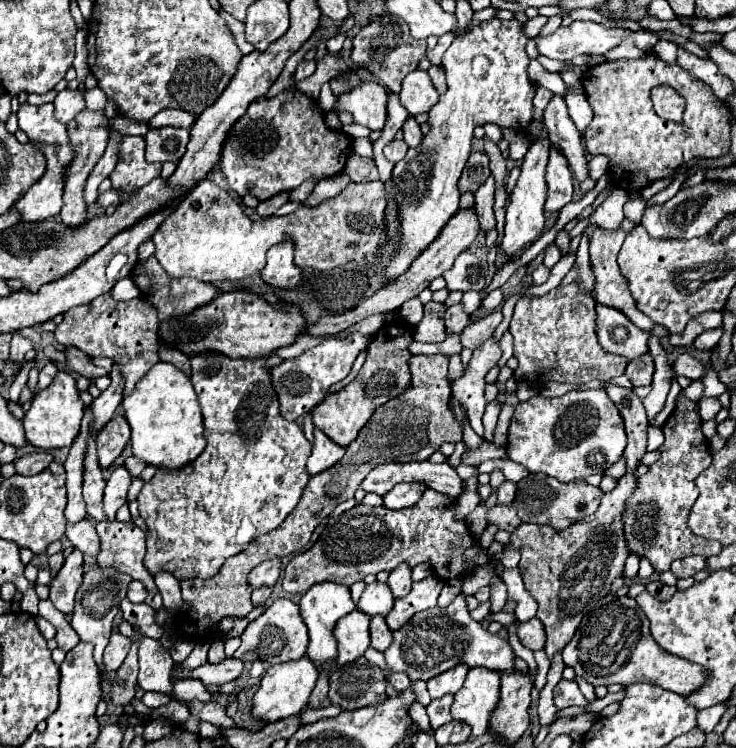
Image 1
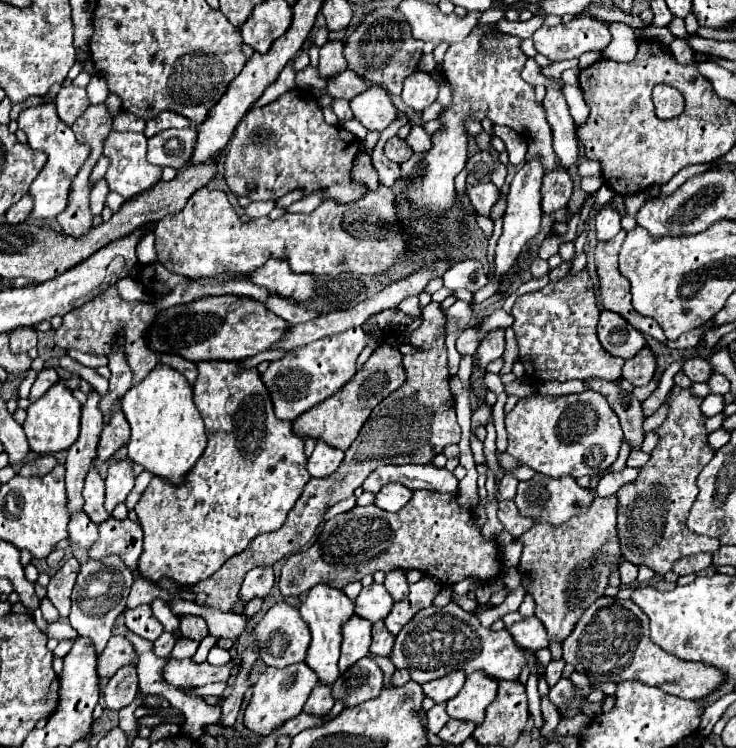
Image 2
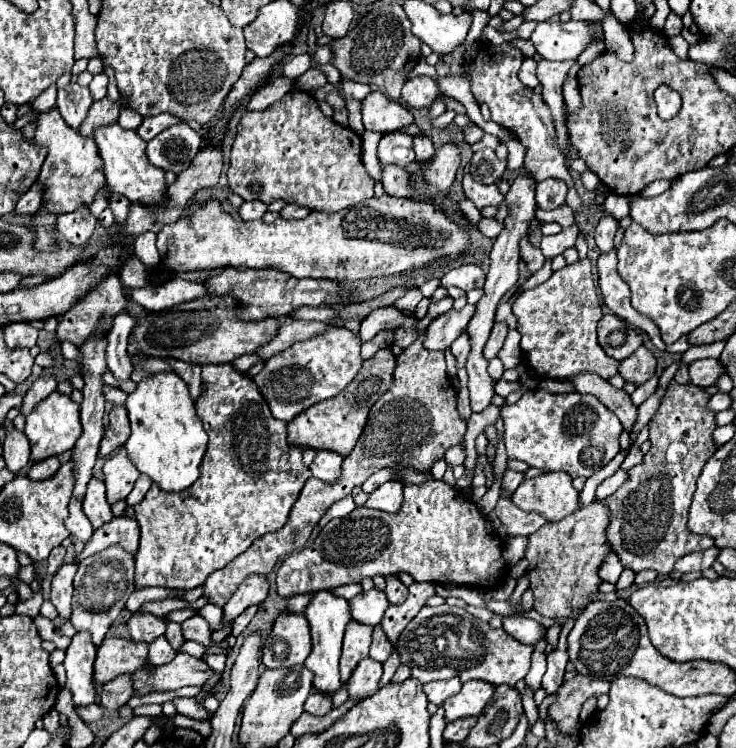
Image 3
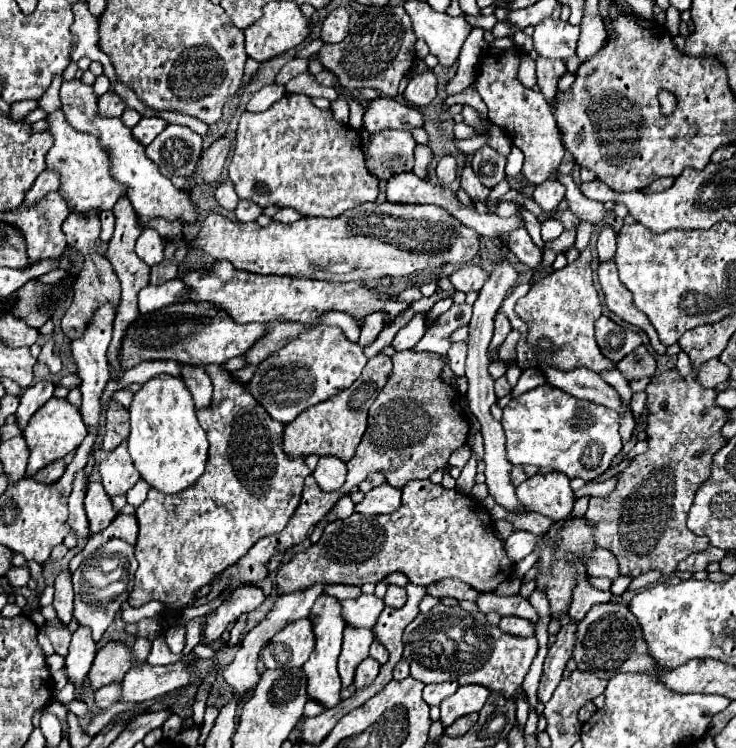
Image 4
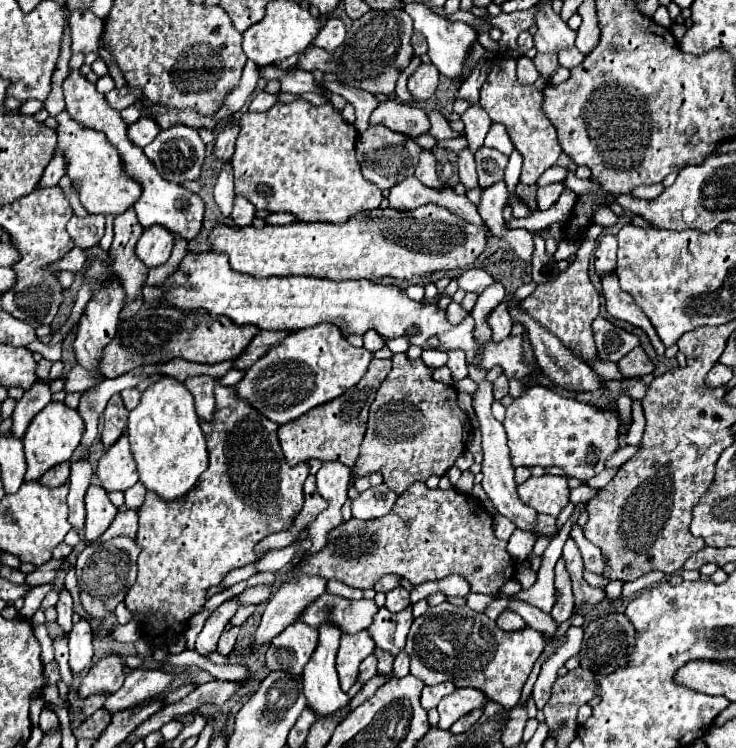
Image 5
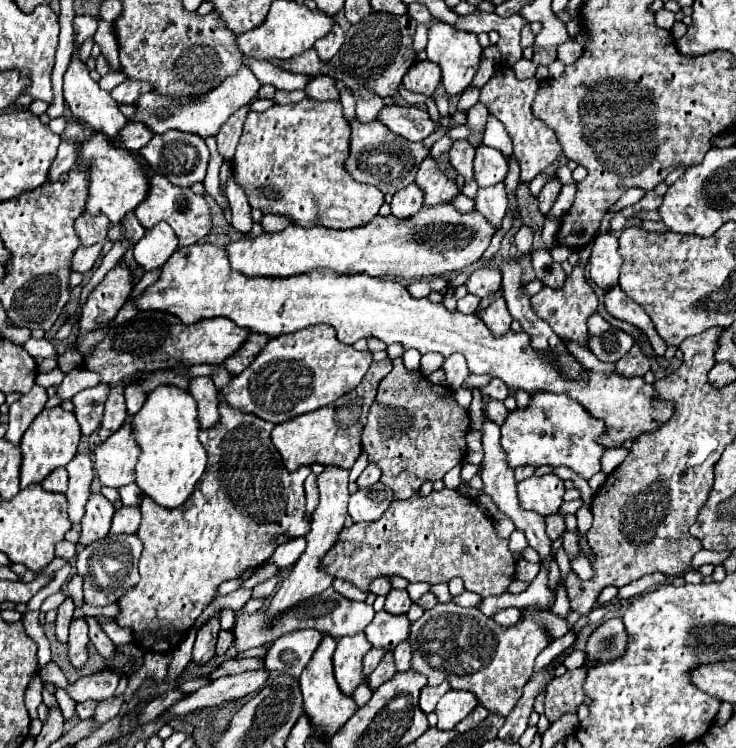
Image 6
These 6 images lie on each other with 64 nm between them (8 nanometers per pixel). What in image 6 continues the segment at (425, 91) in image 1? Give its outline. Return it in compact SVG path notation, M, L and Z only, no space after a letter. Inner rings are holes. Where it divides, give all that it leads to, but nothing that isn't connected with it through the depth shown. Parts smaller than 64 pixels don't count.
M418 60L404 76L402 86L410 92L420 92L432 96L440 84L440 68L430 60Z

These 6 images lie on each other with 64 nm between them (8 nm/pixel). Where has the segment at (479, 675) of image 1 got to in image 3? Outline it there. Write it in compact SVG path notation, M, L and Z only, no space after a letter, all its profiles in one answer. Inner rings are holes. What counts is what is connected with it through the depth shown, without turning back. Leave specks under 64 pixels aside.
M474 680L474 682L462 684L462 690L454 698L448 698L442 704L446 722L482 714L484 706L490 702L492 694L494 694L494 686L486 686L486 682Z

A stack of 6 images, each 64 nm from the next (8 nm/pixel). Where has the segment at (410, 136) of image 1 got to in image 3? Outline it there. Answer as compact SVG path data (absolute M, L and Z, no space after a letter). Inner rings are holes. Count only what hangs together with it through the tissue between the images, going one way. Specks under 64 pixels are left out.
M424 134L414 136L414 150L416 150L416 162L418 164L424 164L426 160L430 160L434 156L432 140L428 136L424 136Z

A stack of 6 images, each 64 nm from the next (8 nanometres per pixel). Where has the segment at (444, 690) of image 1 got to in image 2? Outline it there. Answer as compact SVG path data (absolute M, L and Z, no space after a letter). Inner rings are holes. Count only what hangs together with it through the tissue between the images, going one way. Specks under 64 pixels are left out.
M454 672L454 674L448 674L446 678L438 678L434 682L428 682L422 688L428 698L432 698L436 704L440 704L440 702L454 698L460 692L460 688L464 686L464 680L466 680L464 672Z

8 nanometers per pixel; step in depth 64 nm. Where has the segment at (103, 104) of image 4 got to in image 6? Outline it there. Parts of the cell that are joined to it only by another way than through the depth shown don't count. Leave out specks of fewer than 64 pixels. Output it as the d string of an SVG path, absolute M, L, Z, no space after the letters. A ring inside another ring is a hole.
M124 80L120 86L116 86L110 94L118 104L134 104L140 94L154 90L152 82L138 82L138 80Z

